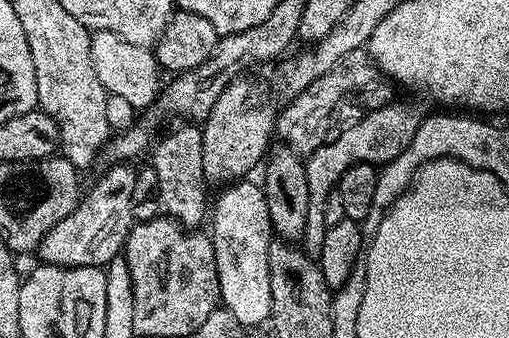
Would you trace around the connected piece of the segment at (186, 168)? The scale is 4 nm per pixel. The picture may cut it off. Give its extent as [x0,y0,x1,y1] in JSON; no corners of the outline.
[150,124,209,228]

